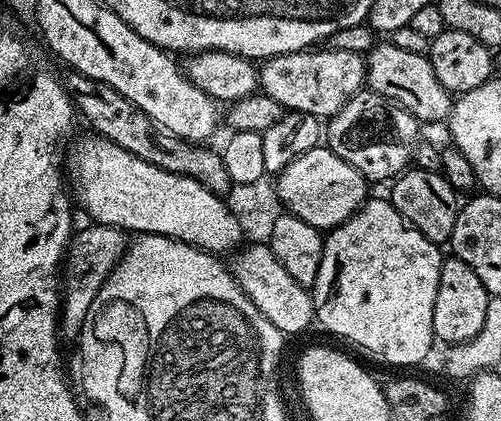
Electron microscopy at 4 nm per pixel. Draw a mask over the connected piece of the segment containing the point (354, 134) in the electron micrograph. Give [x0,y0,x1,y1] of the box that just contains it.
[323,90,419,181]

